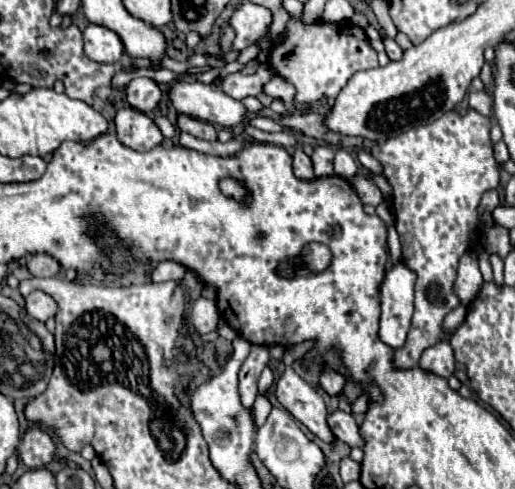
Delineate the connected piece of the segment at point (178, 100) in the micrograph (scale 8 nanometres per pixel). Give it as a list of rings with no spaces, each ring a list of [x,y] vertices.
[[[177,81],[169,91],[169,103],[179,113],[225,129],[233,129],[247,117],[247,109],[241,101],[231,99],[219,87],[199,81]]]

